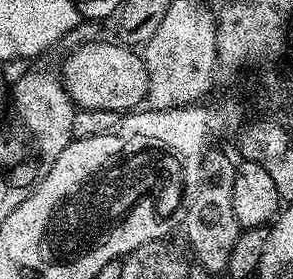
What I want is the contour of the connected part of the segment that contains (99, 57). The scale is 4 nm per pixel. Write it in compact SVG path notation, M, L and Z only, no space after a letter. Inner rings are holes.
M114 39L87 41L77 46L60 65L60 72L68 95L78 109L116 111L125 115L137 110L148 98L148 71L143 54Z

